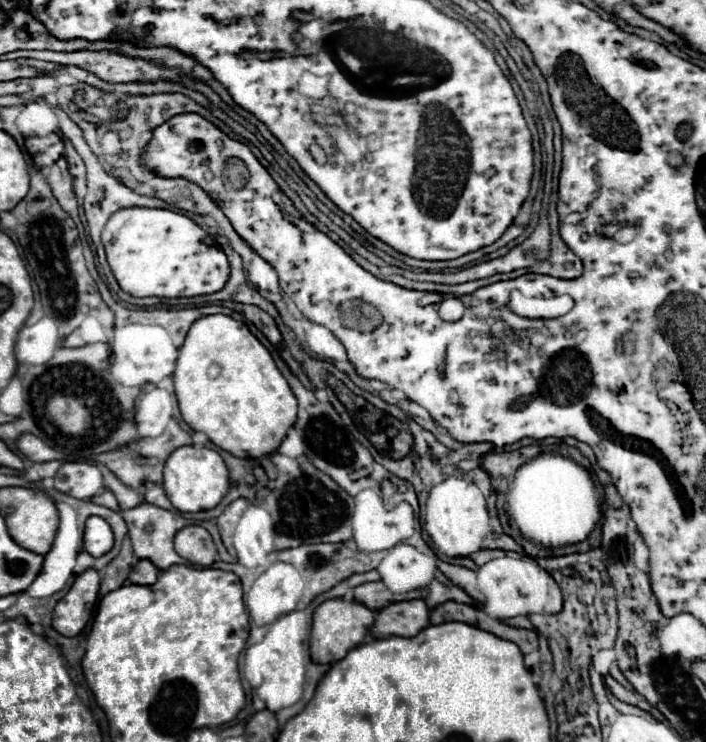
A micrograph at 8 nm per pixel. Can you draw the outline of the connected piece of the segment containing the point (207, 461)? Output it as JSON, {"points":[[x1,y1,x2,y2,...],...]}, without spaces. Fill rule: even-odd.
{"points":[[193,445,179,447,165,461,163,489,169,497,169,501,173,503,173,507,179,509,181,513,197,513,197,511,213,509,229,489,227,467,221,459,221,455,213,449,193,447]]}

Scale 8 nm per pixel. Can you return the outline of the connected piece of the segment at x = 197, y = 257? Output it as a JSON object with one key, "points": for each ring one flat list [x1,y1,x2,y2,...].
{"points":[[123,207,117,215,109,217,101,233,107,263,119,287,133,297,195,297,221,291,229,279,229,263,213,237,201,229,193,219,169,209,151,207]]}

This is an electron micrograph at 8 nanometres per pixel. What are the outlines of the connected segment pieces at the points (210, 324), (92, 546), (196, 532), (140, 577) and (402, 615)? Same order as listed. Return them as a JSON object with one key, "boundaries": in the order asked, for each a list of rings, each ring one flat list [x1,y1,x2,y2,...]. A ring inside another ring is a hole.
{"boundaries":[[[207,315,193,323,183,347,179,349,173,383,183,421,193,431,205,433,209,441,213,441,233,457,257,459,273,455,273,451,277,451,283,443,287,431,297,421,297,399,289,383,285,383,285,377,277,369,271,353,247,329,245,323,235,321,227,315]],[[89,517,87,519,83,547,93,557,101,557,101,555,111,551,113,531,111,531,109,523,105,523,105,519,101,519,101,517]],[[201,525,183,527,175,535,175,551,183,559,199,567,209,567,215,561,215,553,217,553,209,531,203,529]],[[139,559,139,561,135,561,135,565,129,573,129,581,137,583,137,585,153,585,157,581,157,573,159,573,159,569,153,567,153,563,149,563,149,559]],[[423,599,391,603,389,607,377,611,371,635,375,639,383,637,415,637,421,629,429,625,429,609]]]}

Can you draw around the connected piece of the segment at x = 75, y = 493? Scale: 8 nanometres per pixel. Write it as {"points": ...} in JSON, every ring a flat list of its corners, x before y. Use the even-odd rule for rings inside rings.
{"points":[[63,463,53,481,57,491,77,499,89,499,103,489,101,471,89,463]]}

